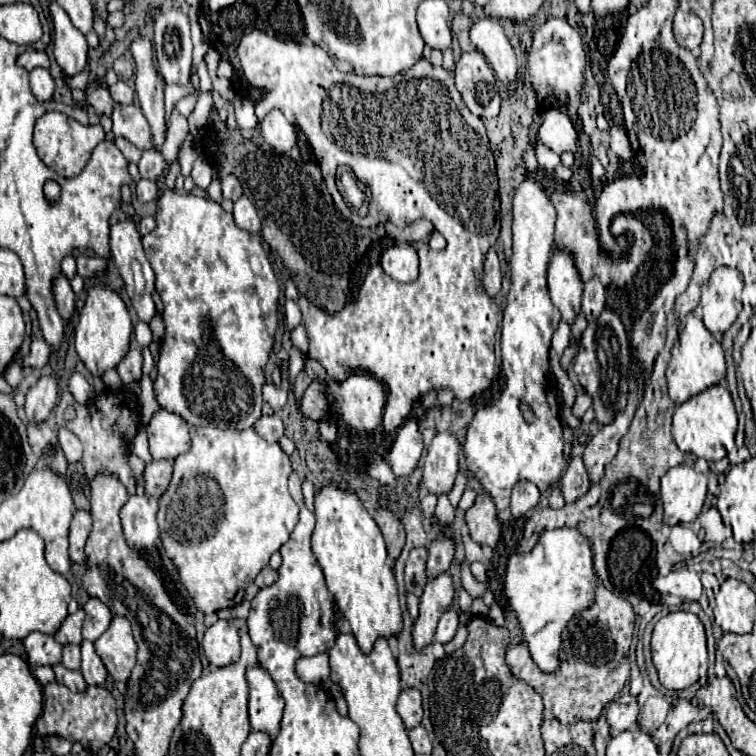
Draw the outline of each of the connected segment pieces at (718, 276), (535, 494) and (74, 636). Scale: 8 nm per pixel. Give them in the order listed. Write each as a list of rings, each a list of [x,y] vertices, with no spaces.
[[[718,267],[710,279],[704,283],[702,287],[702,301],[700,301],[700,307],[702,307],[702,321],[706,325],[706,329],[712,333],[712,335],[722,335],[730,329],[730,325],[736,321],[738,317],[738,309],[736,305],[740,305],[740,293],[742,293],[742,279],[740,279],[740,273],[736,269],[730,269],[730,267]]]
[[[524,481],[524,483],[518,483],[514,489],[512,489],[512,501],[510,501],[510,511],[514,517],[520,517],[524,515],[526,511],[530,511],[532,507],[536,507],[540,499],[540,491],[536,485],[532,485],[530,481]]]
[[[80,607],[74,615],[68,615],[62,623],[60,623],[60,627],[58,627],[58,631],[54,633],[54,639],[58,641],[58,643],[62,643],[62,645],[66,645],[66,643],[74,643],[74,645],[80,645],[82,643],[82,635],[80,635],[80,627],[82,627],[82,621],[84,621],[84,609]]]

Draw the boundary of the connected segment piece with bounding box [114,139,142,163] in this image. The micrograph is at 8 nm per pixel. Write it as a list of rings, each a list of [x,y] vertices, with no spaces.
[[[116,139],[114,143],[122,151],[122,155],[128,159],[128,163],[138,163],[138,159],[140,159],[142,153],[134,145],[128,145],[128,141],[124,141],[124,139]]]

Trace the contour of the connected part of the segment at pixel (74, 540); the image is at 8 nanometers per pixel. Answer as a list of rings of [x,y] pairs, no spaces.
[[[76,511],[70,525],[70,559],[74,563],[84,563],[84,545],[92,531],[92,517],[88,511]]]

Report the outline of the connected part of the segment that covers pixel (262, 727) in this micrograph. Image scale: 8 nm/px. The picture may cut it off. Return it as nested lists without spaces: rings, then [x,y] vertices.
[[[248,669],[246,679],[250,685],[250,727],[252,731],[266,733],[270,741],[276,741],[276,735],[280,733],[280,721],[284,715],[284,699],[274,687],[268,673],[264,673],[264,669]]]

